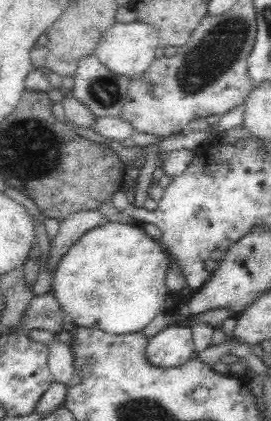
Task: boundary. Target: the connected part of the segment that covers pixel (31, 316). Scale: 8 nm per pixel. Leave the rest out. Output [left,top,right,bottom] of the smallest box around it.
[21,287,68,332]

